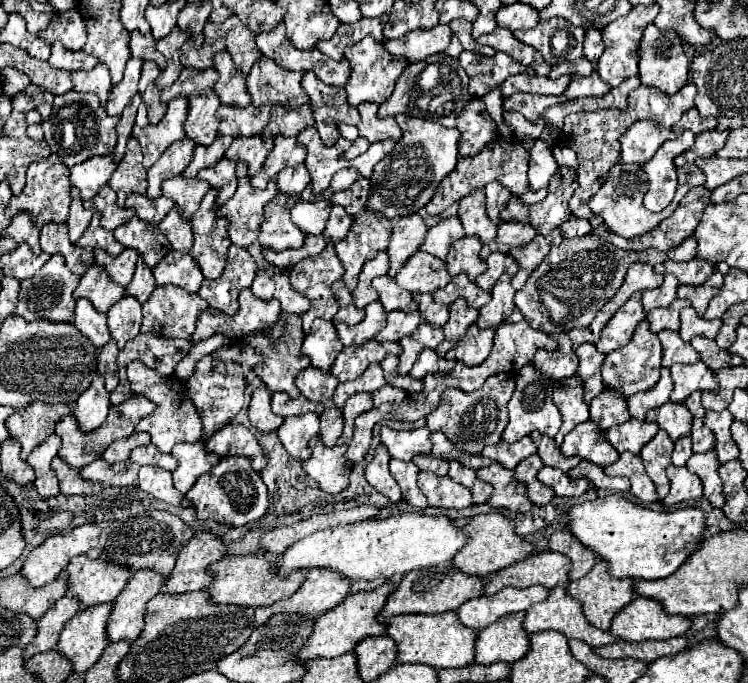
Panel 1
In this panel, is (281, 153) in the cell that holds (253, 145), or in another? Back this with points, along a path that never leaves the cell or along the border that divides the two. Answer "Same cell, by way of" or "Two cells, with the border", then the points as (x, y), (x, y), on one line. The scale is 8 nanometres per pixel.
Two cells, with the border (251, 177), (254, 177), (260, 171), (260, 168), (262, 168), (262, 166), (264, 165), (264, 162), (266, 161), (268, 154), (272, 151), (275, 137)

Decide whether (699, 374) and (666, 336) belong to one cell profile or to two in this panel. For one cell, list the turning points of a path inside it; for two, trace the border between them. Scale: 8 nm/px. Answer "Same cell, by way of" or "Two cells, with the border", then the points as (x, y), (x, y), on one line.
Two cells, with the border (670, 369), (674, 364), (690, 365), (696, 364), (696, 362), (700, 360)

